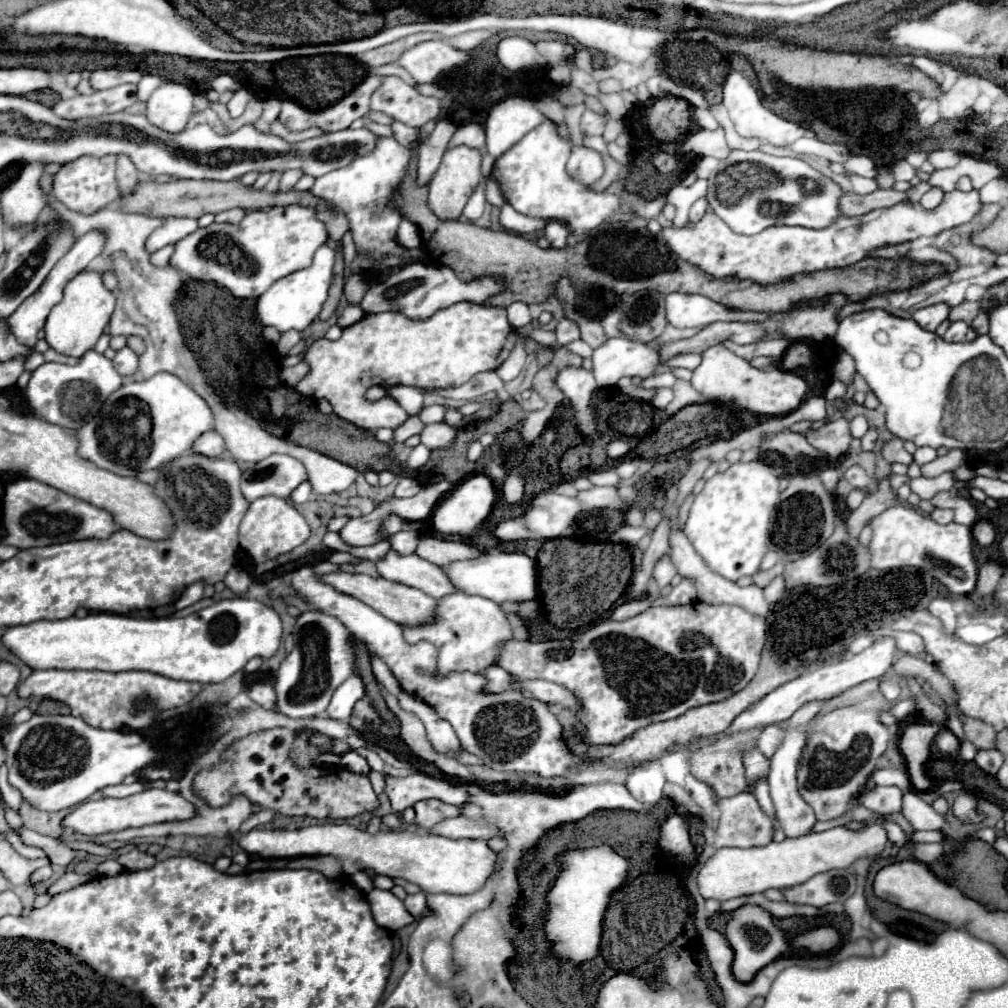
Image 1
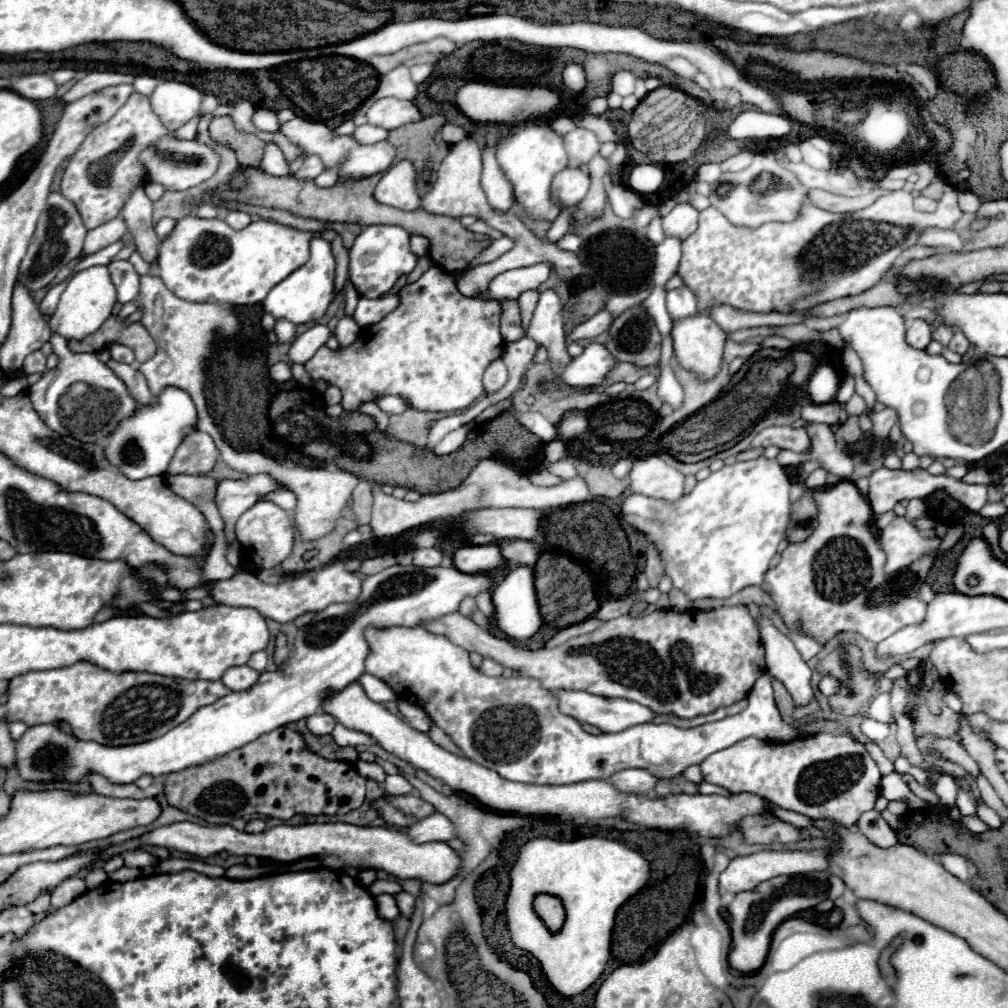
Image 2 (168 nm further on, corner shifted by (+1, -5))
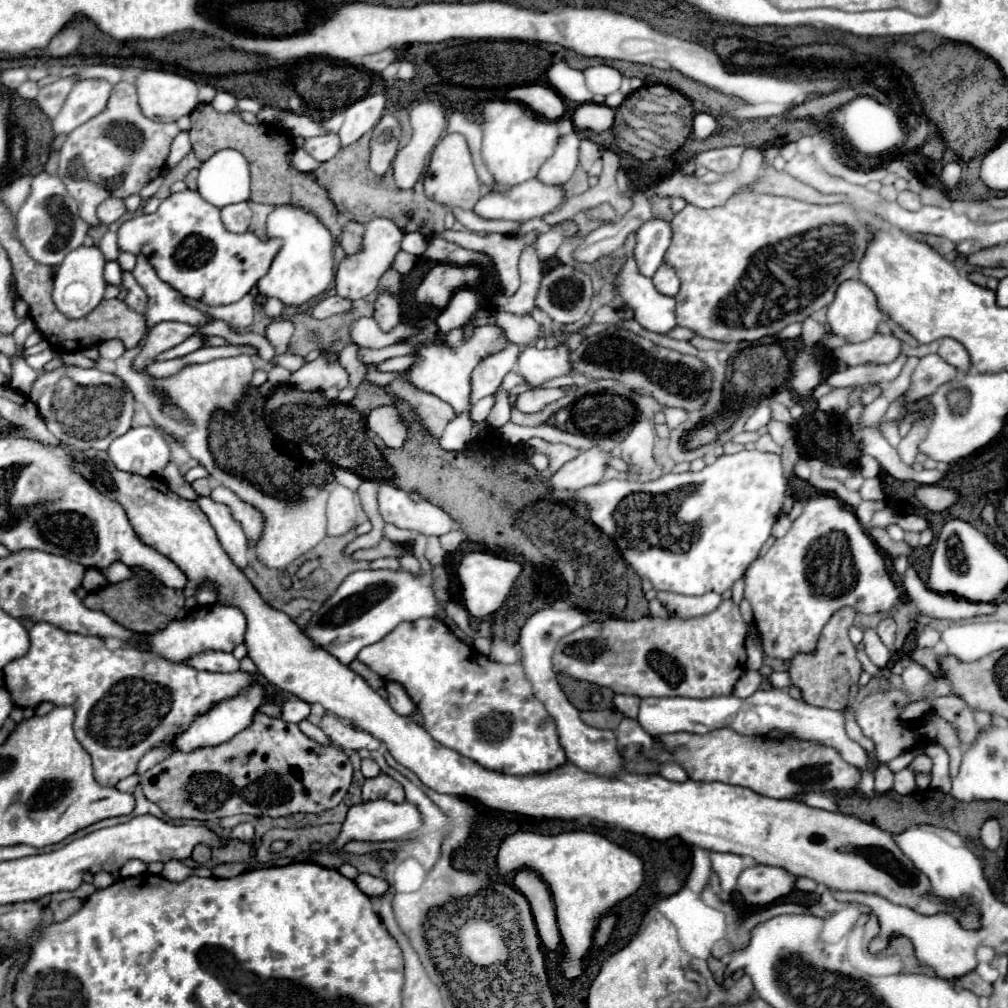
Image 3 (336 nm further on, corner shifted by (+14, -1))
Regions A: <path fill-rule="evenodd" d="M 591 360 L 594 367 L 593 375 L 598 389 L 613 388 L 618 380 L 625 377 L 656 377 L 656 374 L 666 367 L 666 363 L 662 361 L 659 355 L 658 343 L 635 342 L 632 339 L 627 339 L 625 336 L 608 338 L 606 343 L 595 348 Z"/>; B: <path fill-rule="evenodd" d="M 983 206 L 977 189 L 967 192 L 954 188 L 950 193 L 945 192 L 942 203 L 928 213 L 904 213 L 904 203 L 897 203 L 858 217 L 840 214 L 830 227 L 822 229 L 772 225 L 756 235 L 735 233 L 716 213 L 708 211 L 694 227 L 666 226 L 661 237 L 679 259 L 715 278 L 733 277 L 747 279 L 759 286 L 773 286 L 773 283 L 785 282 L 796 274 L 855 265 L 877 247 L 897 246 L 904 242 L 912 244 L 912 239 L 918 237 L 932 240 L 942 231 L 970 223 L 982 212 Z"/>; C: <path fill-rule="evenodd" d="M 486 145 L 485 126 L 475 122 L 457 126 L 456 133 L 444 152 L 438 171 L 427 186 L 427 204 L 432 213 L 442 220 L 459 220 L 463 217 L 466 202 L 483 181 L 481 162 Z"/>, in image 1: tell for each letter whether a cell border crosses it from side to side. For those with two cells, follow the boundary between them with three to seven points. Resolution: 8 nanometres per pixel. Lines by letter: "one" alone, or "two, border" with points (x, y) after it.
A: one
B: one
C: two, border (448, 148), (457, 143), (462, 143), (483, 151)

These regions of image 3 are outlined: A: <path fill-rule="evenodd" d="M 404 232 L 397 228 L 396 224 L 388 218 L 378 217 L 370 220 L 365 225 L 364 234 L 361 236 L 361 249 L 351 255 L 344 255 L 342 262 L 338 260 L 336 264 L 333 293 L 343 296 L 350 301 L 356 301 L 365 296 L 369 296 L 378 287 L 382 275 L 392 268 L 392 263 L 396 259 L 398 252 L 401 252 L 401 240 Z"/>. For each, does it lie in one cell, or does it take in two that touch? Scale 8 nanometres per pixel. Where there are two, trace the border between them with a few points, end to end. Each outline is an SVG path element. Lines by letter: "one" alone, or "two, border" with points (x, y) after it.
A: one

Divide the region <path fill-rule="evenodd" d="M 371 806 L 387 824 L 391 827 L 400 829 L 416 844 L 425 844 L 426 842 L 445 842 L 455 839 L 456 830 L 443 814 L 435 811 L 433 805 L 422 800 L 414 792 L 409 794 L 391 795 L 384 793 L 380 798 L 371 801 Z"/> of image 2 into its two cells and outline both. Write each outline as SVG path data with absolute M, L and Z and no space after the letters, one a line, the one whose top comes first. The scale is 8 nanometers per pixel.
M414 792L401 795L384 793L380 798L372 800L371 806L379 813L379 817L396 829L411 826L436 812L433 805Z
M433 812L430 816L426 816L411 826L400 829L415 842L416 844L425 844L426 842L445 842L455 839L456 830L443 814Z

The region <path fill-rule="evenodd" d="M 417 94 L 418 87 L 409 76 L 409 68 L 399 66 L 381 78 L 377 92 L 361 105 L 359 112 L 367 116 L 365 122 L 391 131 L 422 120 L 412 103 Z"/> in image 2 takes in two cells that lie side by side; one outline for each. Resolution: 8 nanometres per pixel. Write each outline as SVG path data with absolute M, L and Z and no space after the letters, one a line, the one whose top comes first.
M399 66L388 72L381 78L377 92L361 105L359 112L365 113L368 108L373 105L379 98L394 97L401 100L413 101L418 94L418 87L411 76L409 76L409 68L407 66Z
M394 97L379 98L365 111L364 116L367 116L365 122L387 131L422 120L419 109L412 101Z

